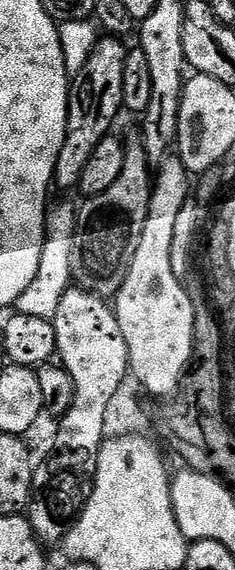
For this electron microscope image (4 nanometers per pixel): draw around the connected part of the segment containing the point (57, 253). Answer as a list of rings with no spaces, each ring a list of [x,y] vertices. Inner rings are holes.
[[[70,201],[56,202],[49,208],[45,219],[45,240],[42,261],[35,268],[30,287],[19,299],[16,309],[19,314],[55,318],[61,307],[61,299],[72,286],[74,279],[72,273],[78,255],[78,240],[76,238],[76,223],[79,210],[77,204]]]

